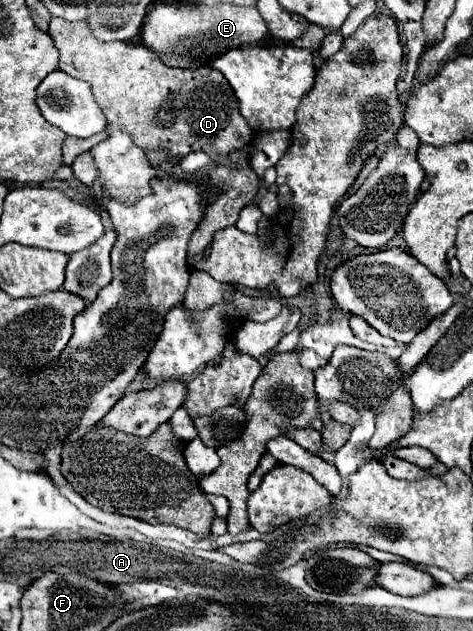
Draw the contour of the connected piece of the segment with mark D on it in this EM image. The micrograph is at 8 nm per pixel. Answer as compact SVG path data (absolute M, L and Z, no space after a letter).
M51 17L49 33L51 33L51 39L55 41L55 47L61 53L59 69L73 77L79 77L83 81L89 81L93 95L95 95L99 107L103 109L107 121L125 127L137 147L141 147L145 151L159 149L175 159L181 159L193 151L205 151L211 157L213 167L209 171L209 179L211 179L213 187L219 189L219 197L205 209L201 223L197 225L197 229L191 235L191 241L187 247L187 255L189 255L187 263L189 263L189 267L193 267L195 257L201 257L201 259L207 257L205 253L213 239L213 233L219 229L225 229L229 225L235 225L239 211L245 205L249 205L255 199L255 195L259 193L259 175L253 171L253 167L247 161L235 165L229 159L229 155L233 151L239 151L241 147L245 147L253 141L253 131L249 129L247 121L239 113L239 101L237 101L231 85L227 83L227 79L223 77L221 71L211 69L211 67L199 67L199 69L167 67L157 57L153 57L151 51L145 51L143 45L131 45L131 43L121 43L121 41L101 43L91 35L85 21L69 23L61 17Z

